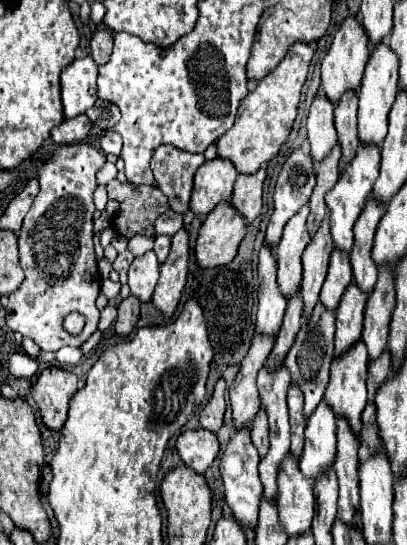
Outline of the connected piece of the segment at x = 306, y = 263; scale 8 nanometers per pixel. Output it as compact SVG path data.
M325 217L317 235L311 239L311 243L303 251L303 281L301 281L299 297L303 299L305 319L311 317L311 311L315 309L319 301L319 293L327 277L331 251L333 251L333 241L329 233L329 217Z

